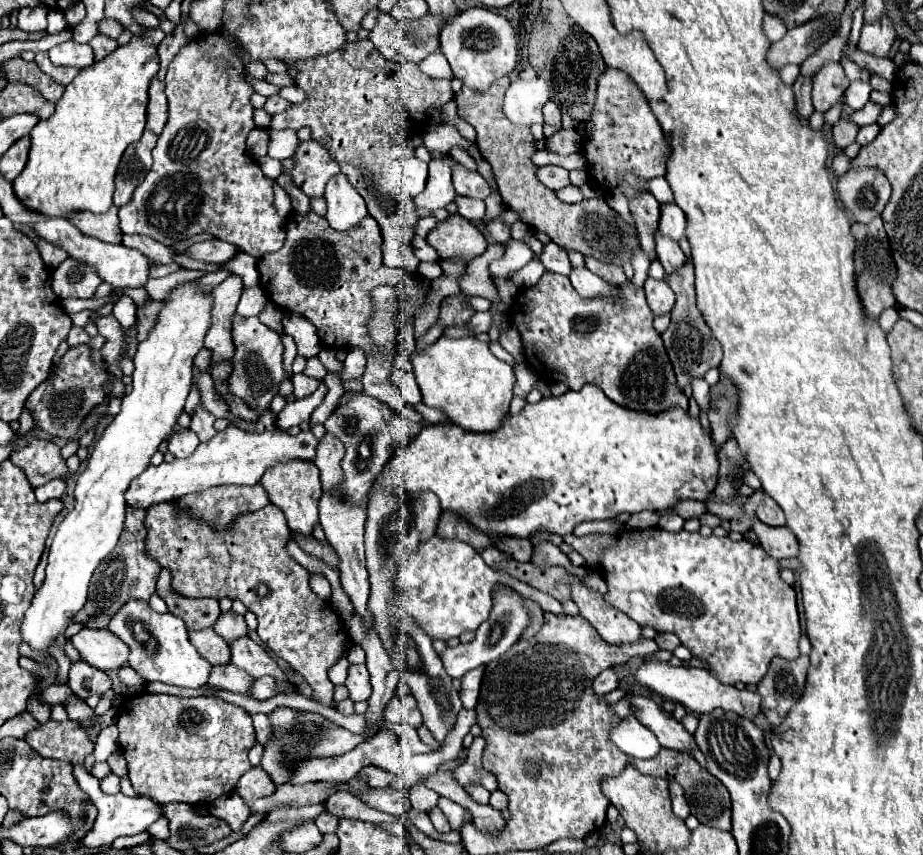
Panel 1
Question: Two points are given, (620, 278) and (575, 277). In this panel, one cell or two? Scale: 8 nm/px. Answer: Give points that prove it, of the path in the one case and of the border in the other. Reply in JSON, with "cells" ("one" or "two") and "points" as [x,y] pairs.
{"cells":"two","points":[[585,267],[588,268],[590,272],[596,274],[596,276],[600,276],[600,278],[603,278],[606,282],[609,282],[614,286],[620,287]]}

